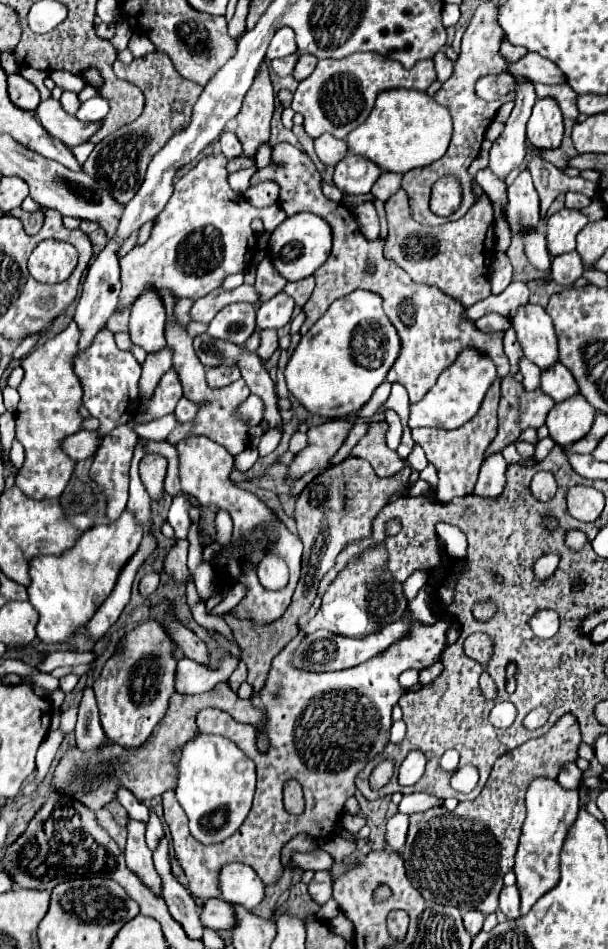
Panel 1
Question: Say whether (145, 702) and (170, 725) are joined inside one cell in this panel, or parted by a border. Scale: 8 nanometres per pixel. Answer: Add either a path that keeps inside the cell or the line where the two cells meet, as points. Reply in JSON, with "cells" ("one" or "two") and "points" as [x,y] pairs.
{"cells":"two","points":[[139,750],[148,740],[156,725],[159,725],[159,722],[164,718],[169,707],[170,697],[176,692]]}

